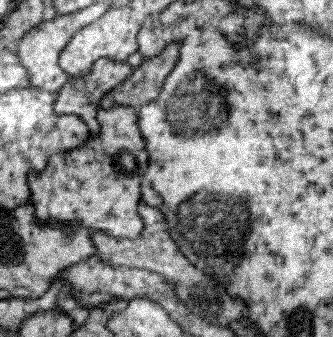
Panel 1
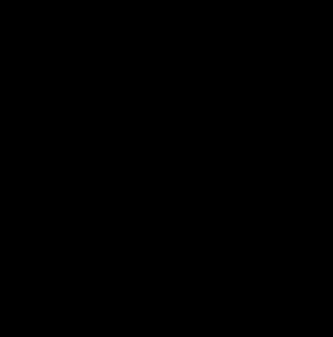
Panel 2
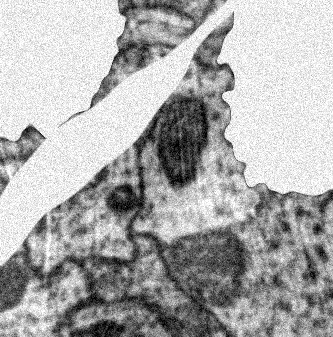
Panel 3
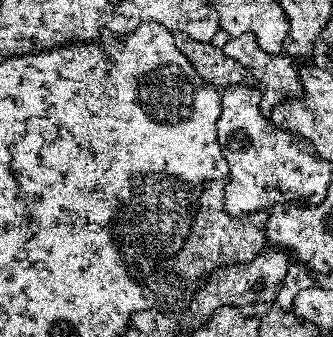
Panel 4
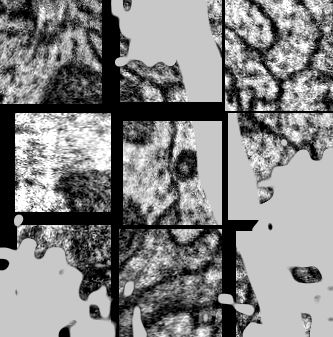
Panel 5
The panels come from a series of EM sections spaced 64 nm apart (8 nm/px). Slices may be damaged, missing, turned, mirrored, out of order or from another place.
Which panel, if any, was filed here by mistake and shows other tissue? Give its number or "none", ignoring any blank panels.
none

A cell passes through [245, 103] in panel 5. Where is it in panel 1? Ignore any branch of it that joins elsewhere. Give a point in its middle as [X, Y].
[78, 97]

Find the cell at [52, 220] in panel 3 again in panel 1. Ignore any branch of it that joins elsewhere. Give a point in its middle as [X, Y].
[99, 188]

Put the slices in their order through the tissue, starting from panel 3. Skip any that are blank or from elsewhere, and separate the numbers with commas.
3, 4, 1, 5

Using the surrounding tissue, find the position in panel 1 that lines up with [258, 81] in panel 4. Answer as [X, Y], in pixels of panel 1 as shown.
[99, 108]

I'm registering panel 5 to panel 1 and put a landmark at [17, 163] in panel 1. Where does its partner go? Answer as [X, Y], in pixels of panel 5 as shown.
[319, 146]

